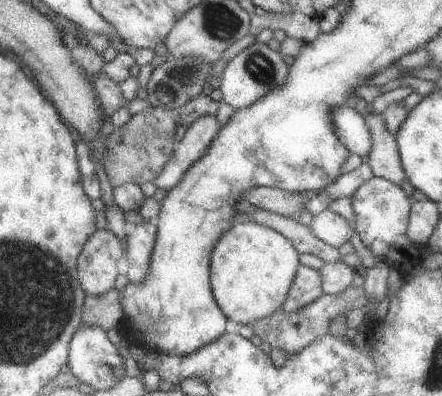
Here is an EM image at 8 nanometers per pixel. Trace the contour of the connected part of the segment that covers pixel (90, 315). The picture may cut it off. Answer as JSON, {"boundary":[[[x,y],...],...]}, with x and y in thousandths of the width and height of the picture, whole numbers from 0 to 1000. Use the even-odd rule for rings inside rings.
{"boundary":[[[258,725],[222,747],[197,745],[186,775],[186,821],[213,821],[240,838],[269,826],[281,803],[267,755],[271,737]]]}

